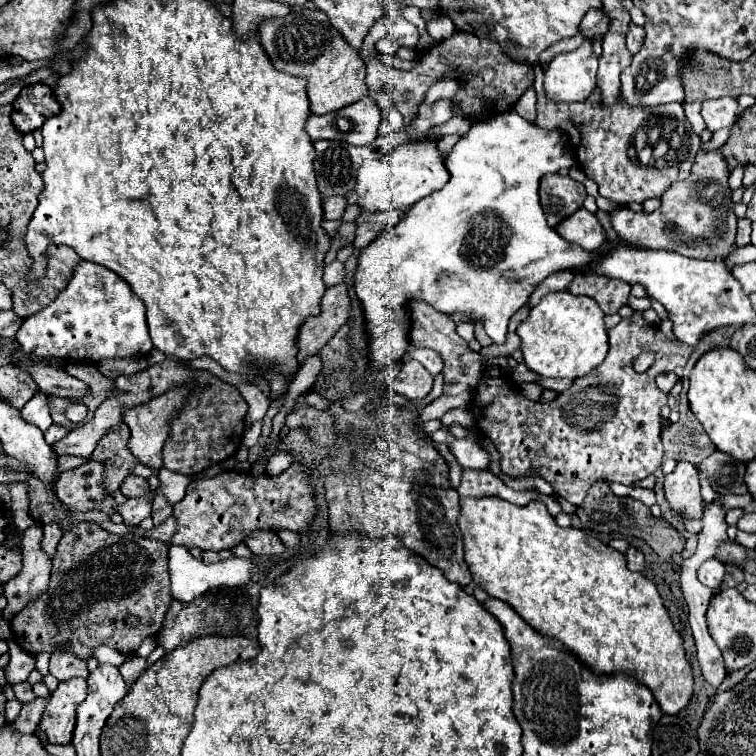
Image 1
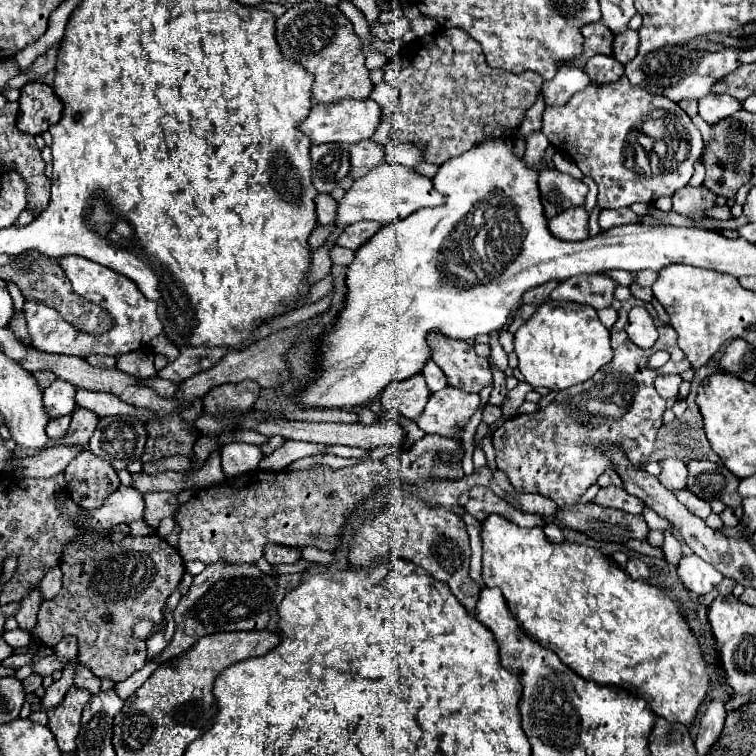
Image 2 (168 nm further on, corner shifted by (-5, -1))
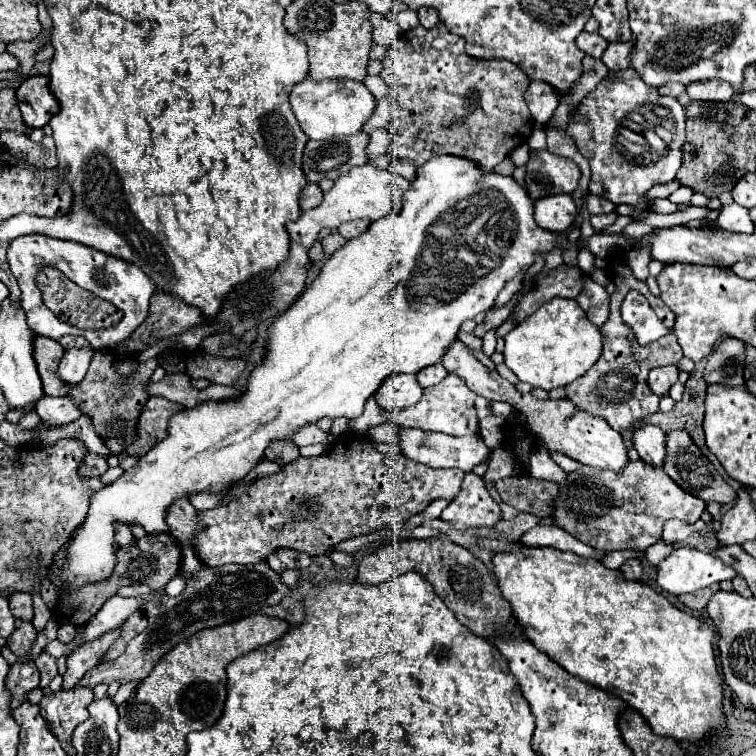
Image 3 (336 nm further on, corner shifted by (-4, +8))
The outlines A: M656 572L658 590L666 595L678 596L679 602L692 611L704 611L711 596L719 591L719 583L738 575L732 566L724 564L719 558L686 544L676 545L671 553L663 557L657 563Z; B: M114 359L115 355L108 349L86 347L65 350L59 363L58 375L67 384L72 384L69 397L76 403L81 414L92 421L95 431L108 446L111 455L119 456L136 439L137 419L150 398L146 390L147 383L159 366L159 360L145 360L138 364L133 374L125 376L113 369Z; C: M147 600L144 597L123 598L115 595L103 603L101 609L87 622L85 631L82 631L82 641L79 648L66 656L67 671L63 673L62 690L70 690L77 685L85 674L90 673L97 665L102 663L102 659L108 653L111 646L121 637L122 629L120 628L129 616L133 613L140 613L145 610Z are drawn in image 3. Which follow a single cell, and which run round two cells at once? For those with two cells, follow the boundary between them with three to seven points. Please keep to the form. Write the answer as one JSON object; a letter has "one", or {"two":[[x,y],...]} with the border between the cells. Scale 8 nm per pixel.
{"A":{"two":[[718,583],[715,582],[695,592],[682,593],[678,597]]},"B":{"two":[[95,350],[82,380],[72,385]]},"C":{"two":[[119,627],[105,630],[96,637],[81,643]]}}

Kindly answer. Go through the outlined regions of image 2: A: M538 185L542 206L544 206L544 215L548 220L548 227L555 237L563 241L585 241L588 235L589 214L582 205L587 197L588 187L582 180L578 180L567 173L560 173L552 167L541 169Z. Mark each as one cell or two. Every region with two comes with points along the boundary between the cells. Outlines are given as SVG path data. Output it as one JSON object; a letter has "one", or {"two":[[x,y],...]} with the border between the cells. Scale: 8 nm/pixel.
{"A":{"two":[[581,206],[567,209],[549,220]]}}

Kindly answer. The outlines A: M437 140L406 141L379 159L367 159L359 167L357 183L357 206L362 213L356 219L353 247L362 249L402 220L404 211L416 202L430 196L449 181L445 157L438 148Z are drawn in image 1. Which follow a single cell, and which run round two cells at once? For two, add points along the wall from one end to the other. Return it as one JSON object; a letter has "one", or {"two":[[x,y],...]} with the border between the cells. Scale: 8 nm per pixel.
{"A":{"two":[[362,211],[383,211],[403,211]]}}

